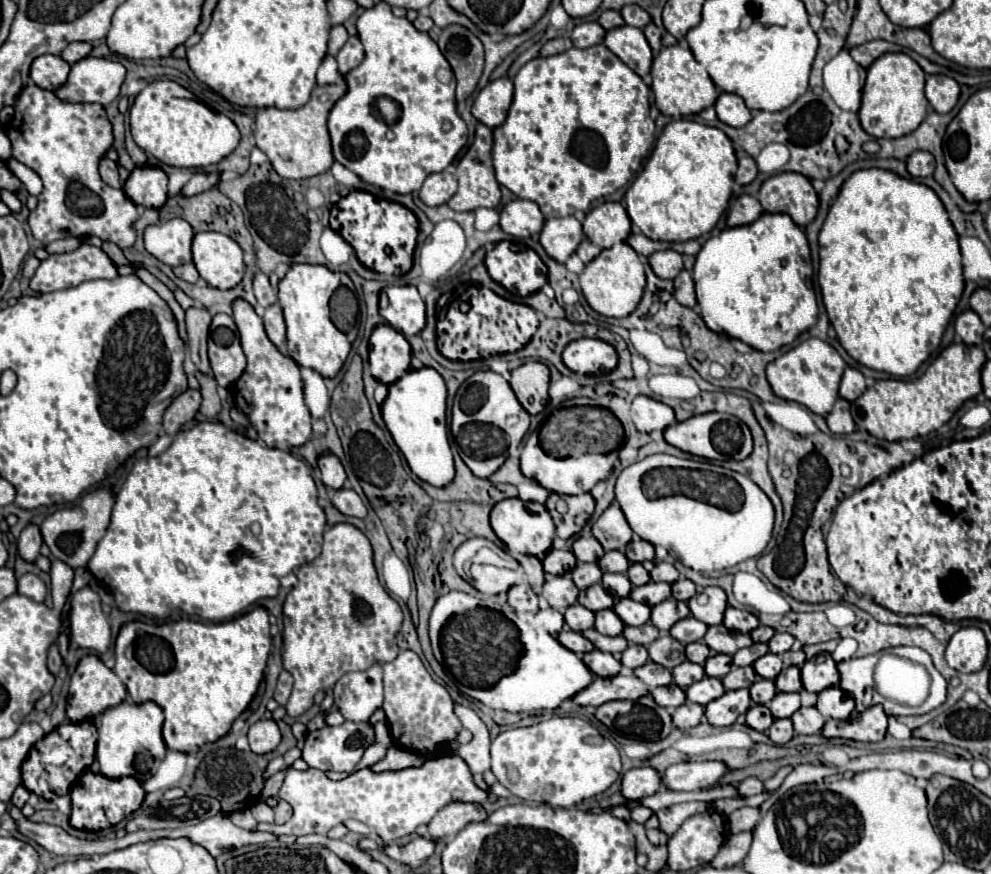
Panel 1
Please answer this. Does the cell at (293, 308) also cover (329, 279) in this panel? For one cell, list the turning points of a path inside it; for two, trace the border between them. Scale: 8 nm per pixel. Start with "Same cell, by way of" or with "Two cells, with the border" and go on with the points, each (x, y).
Same cell, by way of (309, 290)

